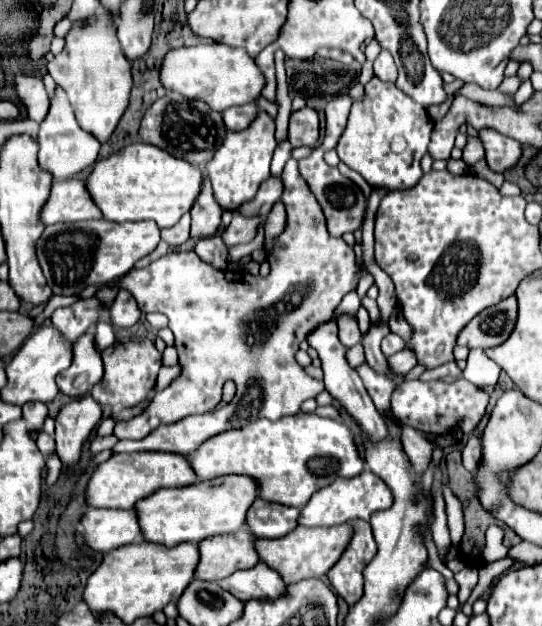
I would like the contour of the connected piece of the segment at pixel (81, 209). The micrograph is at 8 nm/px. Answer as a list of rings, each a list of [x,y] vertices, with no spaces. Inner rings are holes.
[[[55,180],[51,196],[39,214],[41,224],[51,226],[59,222],[79,222],[99,218],[99,208],[87,200],[87,190],[81,180]]]

